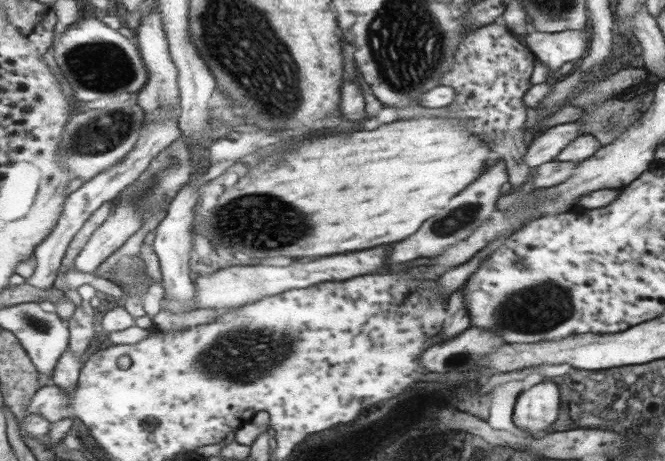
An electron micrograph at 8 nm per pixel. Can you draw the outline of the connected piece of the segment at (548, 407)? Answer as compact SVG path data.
M542 382L525 390L515 402L514 425L522 431L540 436L558 418L558 386L554 382Z

